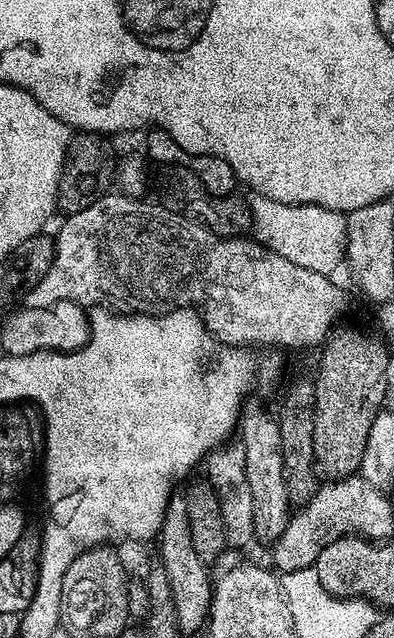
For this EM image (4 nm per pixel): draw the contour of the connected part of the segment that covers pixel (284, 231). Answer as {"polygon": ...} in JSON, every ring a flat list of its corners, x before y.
{"polygon":[[253,193,247,201,247,208,251,218,251,229,254,229,256,240,260,241,262,245,267,246,272,253,283,255,283,259,291,259,291,263,299,263,299,267,307,267,307,271,315,271,316,273,323,273,326,275,336,274,336,269,342,268,343,262,346,260,345,244,347,243,347,223,345,222,346,214,336,213,327,207,319,207,318,205,288,205,287,203,279,203,275,199,267,199,263,195]]}

